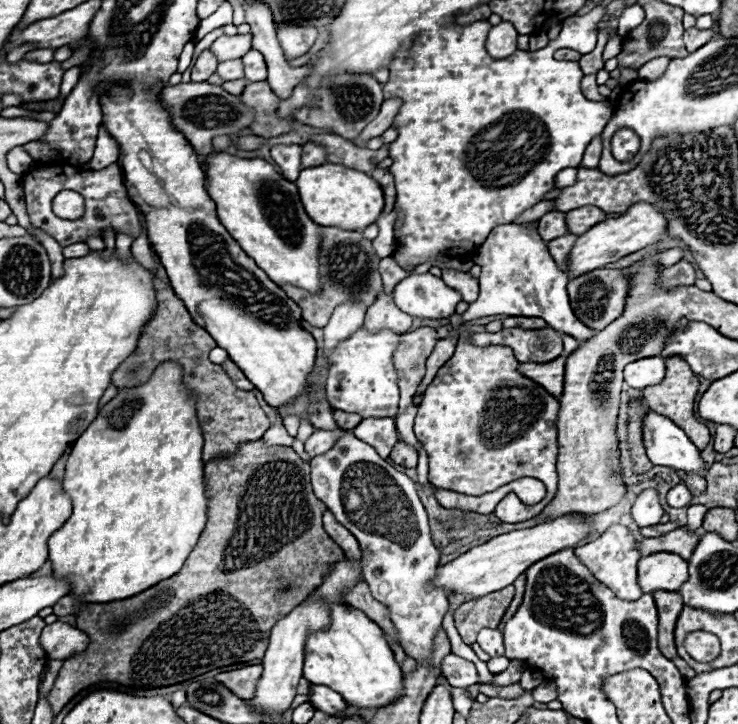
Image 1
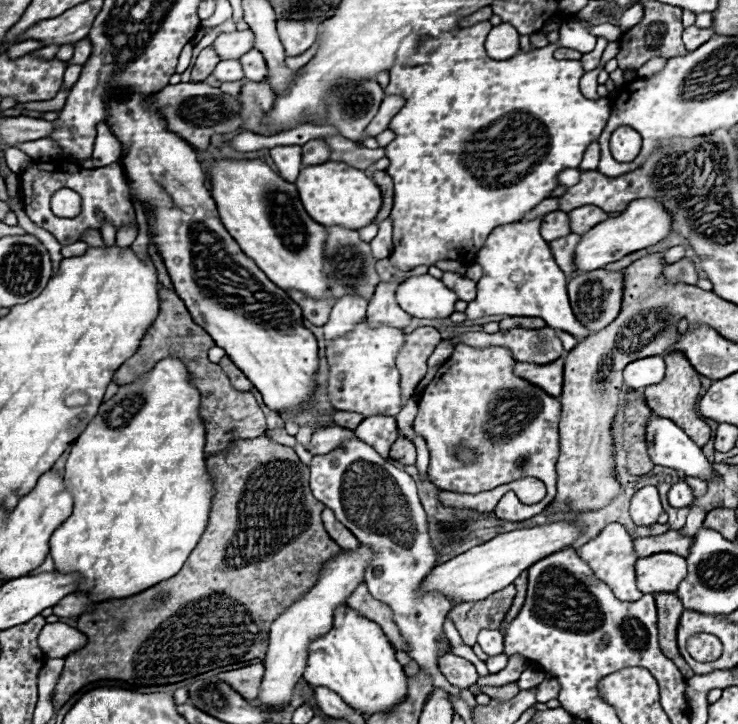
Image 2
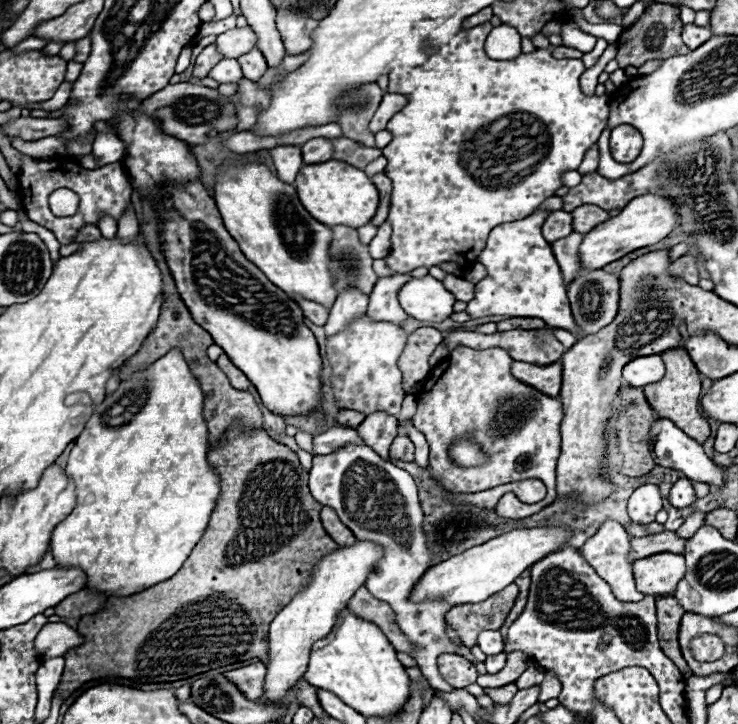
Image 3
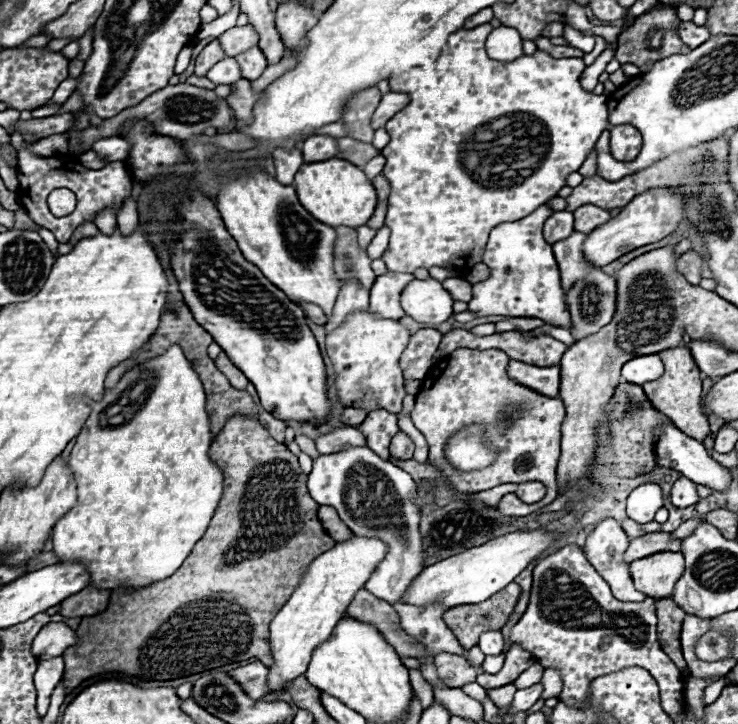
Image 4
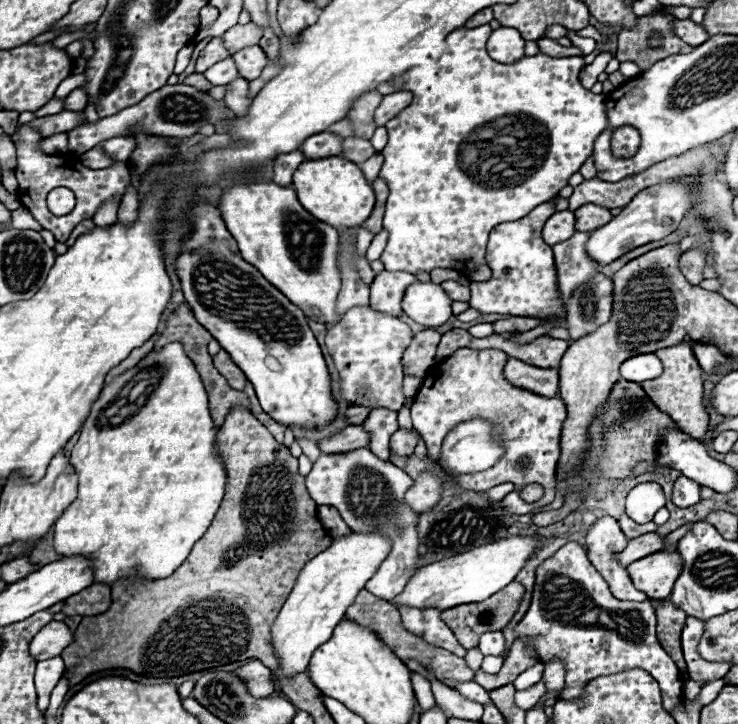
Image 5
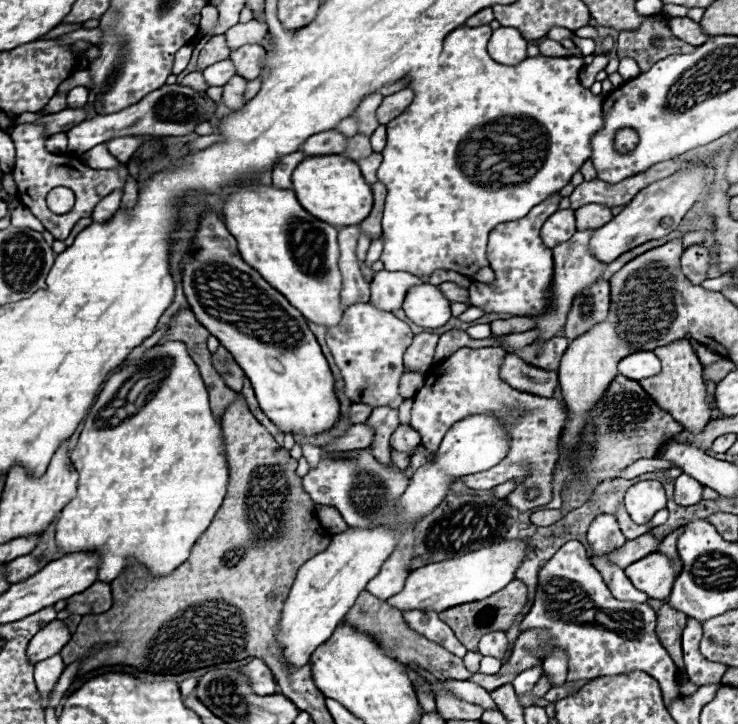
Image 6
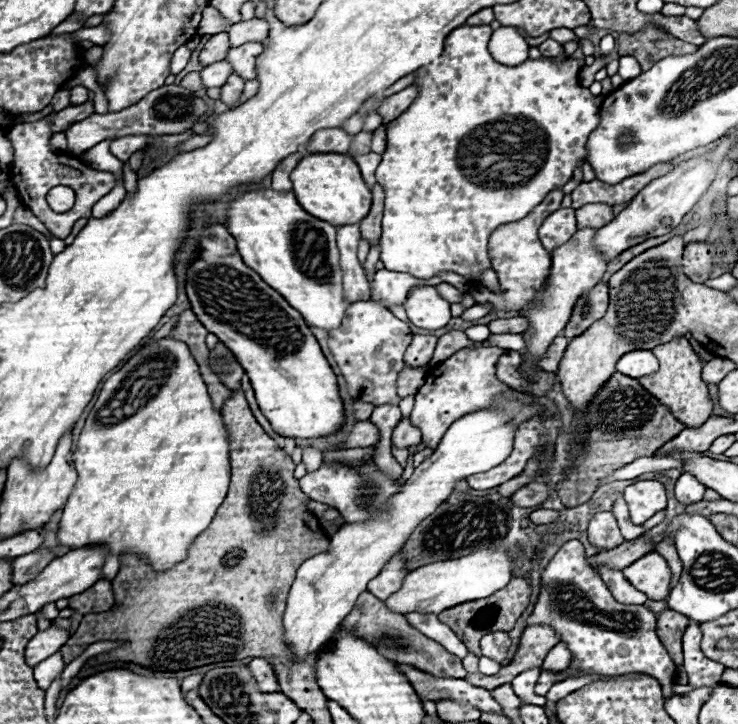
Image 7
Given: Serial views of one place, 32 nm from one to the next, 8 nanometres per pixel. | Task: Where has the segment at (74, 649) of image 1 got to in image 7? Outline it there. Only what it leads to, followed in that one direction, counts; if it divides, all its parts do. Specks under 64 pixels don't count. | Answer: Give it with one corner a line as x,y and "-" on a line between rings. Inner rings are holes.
50,626
44,632
38,632
26,646
26,652
24,652
26,662
30,666
40,664
40,660
46,660
48,656
56,654
68,642
68,638
70,638
70,634
56,626

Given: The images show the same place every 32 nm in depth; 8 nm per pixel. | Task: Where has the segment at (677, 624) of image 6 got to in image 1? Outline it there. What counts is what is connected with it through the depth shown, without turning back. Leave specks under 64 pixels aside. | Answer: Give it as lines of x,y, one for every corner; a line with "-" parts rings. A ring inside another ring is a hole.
652,592
658,606
658,646
666,658
672,660
686,680
694,677
694,670
678,656
674,640
676,620
684,608
678,592

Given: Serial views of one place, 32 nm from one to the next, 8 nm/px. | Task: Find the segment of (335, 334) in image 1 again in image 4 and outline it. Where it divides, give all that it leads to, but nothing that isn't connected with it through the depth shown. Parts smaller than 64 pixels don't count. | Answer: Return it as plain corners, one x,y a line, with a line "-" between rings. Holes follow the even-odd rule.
348,278
344,282
344,286
340,288
340,294
338,294
338,300
334,306
334,314
332,314
330,322
326,322
326,332
332,332
334,328
338,328
350,312
368,308
368,294
370,292
364,286
360,286
358,280

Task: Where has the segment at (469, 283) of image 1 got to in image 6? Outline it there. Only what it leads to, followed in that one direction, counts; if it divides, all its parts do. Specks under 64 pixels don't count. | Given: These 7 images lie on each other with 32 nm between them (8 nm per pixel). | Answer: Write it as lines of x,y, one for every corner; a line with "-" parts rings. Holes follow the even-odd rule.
442,282
438,288
440,288
440,292
442,292
450,302
466,302
466,298
468,298
468,290
466,290
466,288
458,288
458,286
452,284
452,282

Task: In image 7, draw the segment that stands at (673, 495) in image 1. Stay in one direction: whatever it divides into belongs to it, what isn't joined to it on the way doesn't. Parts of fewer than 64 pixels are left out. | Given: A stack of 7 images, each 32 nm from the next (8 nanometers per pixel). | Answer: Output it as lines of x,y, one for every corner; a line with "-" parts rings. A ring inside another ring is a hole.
684,472
678,482
676,482
676,500
680,500
682,504
694,504
700,502
704,498
706,486
700,484
692,474

